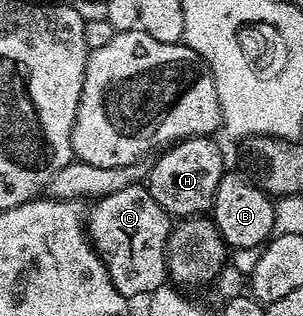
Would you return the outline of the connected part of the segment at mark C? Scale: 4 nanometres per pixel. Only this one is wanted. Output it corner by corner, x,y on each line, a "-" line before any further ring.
145,184
129,185
124,191
99,197
88,209
88,240
110,273
110,282
128,299
149,295
167,284
166,244
172,218
152,199

